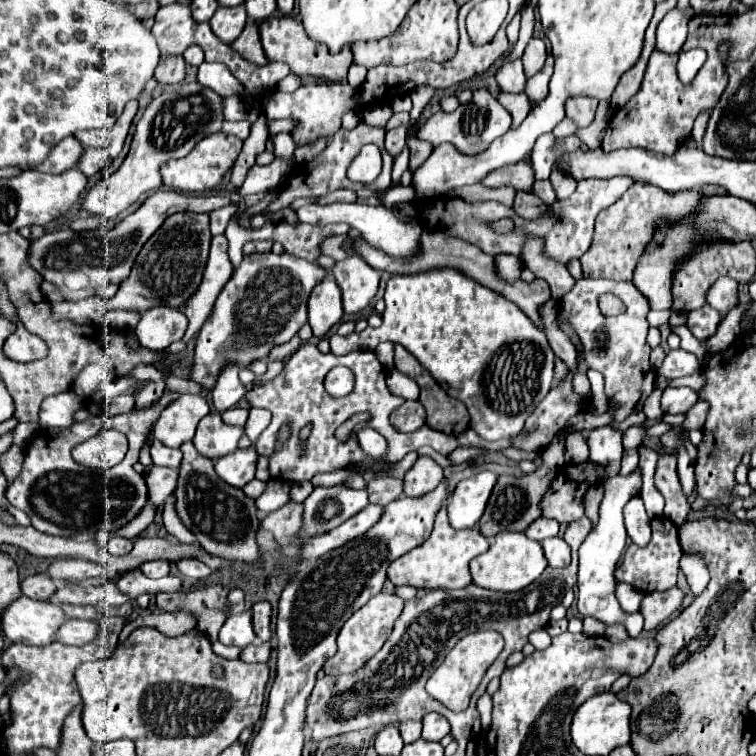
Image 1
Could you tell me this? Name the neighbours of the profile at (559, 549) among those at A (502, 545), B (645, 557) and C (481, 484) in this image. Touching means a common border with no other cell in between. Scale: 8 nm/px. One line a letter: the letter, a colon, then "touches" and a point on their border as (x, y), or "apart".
A: touches (544, 554)
B: apart
C: apart

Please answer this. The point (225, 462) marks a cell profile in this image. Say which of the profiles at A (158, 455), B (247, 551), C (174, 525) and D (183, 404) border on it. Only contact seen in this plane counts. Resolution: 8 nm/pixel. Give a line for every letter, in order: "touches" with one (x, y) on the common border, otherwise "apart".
A: apart
B: touches (222, 479)
C: apart
D: apart

